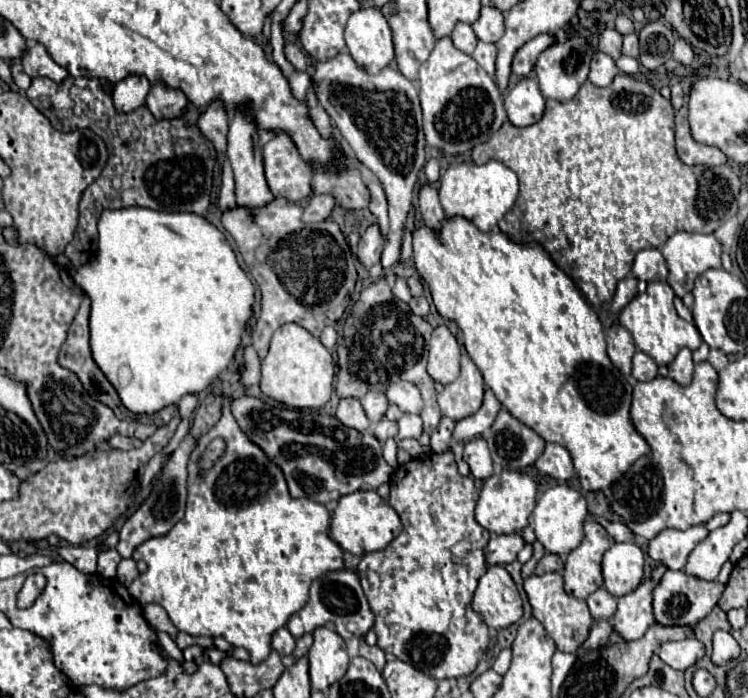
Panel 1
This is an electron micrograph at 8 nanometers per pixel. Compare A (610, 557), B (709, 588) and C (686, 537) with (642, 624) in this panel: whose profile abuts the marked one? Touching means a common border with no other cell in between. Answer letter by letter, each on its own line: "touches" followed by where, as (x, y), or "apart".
A: touches (632, 591)
B: touches (652, 596)
C: touches (664, 564)

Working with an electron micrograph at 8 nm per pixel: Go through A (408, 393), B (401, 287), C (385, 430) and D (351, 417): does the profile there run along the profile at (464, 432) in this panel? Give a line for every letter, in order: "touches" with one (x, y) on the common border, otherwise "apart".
A: apart
B: apart
C: apart
D: apart

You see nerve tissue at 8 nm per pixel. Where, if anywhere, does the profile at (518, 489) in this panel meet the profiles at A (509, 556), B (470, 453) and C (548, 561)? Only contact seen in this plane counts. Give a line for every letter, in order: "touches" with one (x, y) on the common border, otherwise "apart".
A: touches (504, 533)
B: touches (488, 477)
C: apart

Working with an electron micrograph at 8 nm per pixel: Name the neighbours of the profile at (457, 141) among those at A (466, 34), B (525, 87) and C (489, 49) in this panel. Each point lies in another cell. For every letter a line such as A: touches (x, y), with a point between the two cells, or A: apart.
A: touches (458, 48)
B: touches (504, 108)
C: touches (481, 66)

